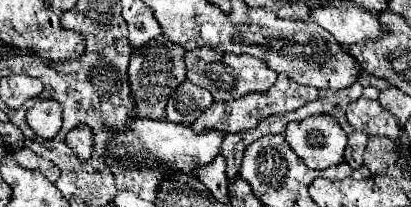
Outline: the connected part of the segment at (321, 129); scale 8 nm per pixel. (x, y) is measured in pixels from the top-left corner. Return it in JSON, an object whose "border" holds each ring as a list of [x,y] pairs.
{"border":[[[319,114],[301,122],[289,122],[285,140],[311,170],[325,170],[343,162],[347,134],[335,118]]]}

